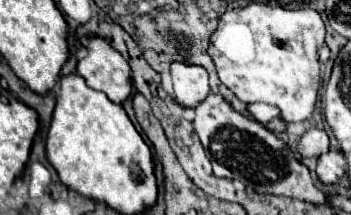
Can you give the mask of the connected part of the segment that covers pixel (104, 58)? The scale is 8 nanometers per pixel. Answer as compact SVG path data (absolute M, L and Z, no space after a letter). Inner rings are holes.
M99 36L87 38L87 56L77 62L81 74L93 90L105 92L115 104L121 104L131 94L131 68L125 58Z

